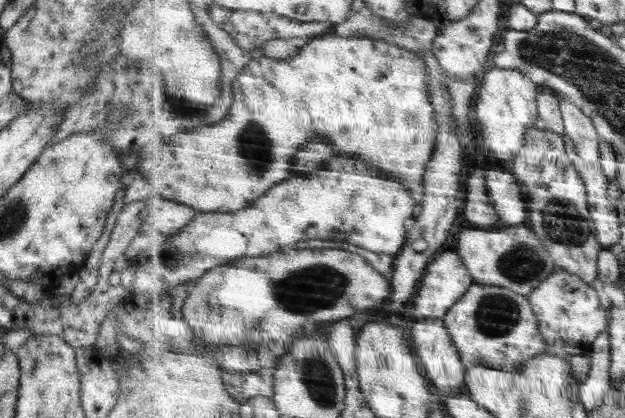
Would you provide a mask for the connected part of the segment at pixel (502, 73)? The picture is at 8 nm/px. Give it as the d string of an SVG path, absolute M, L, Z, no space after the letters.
M491 66L483 80L477 101L477 118L483 125L486 144L498 160L514 160L527 143L528 129L540 118L540 85L527 74L514 69Z

